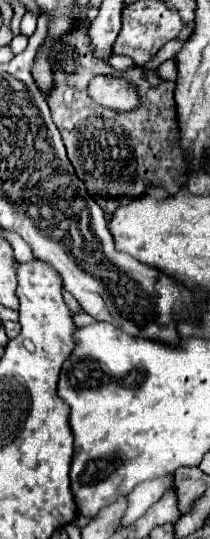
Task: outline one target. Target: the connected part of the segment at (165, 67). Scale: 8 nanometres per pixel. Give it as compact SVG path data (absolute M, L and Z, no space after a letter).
M166 60L164 64L160 64L158 68L156 68L156 72L160 74L160 78L164 78L164 80L176 80L176 62L174 60Z

